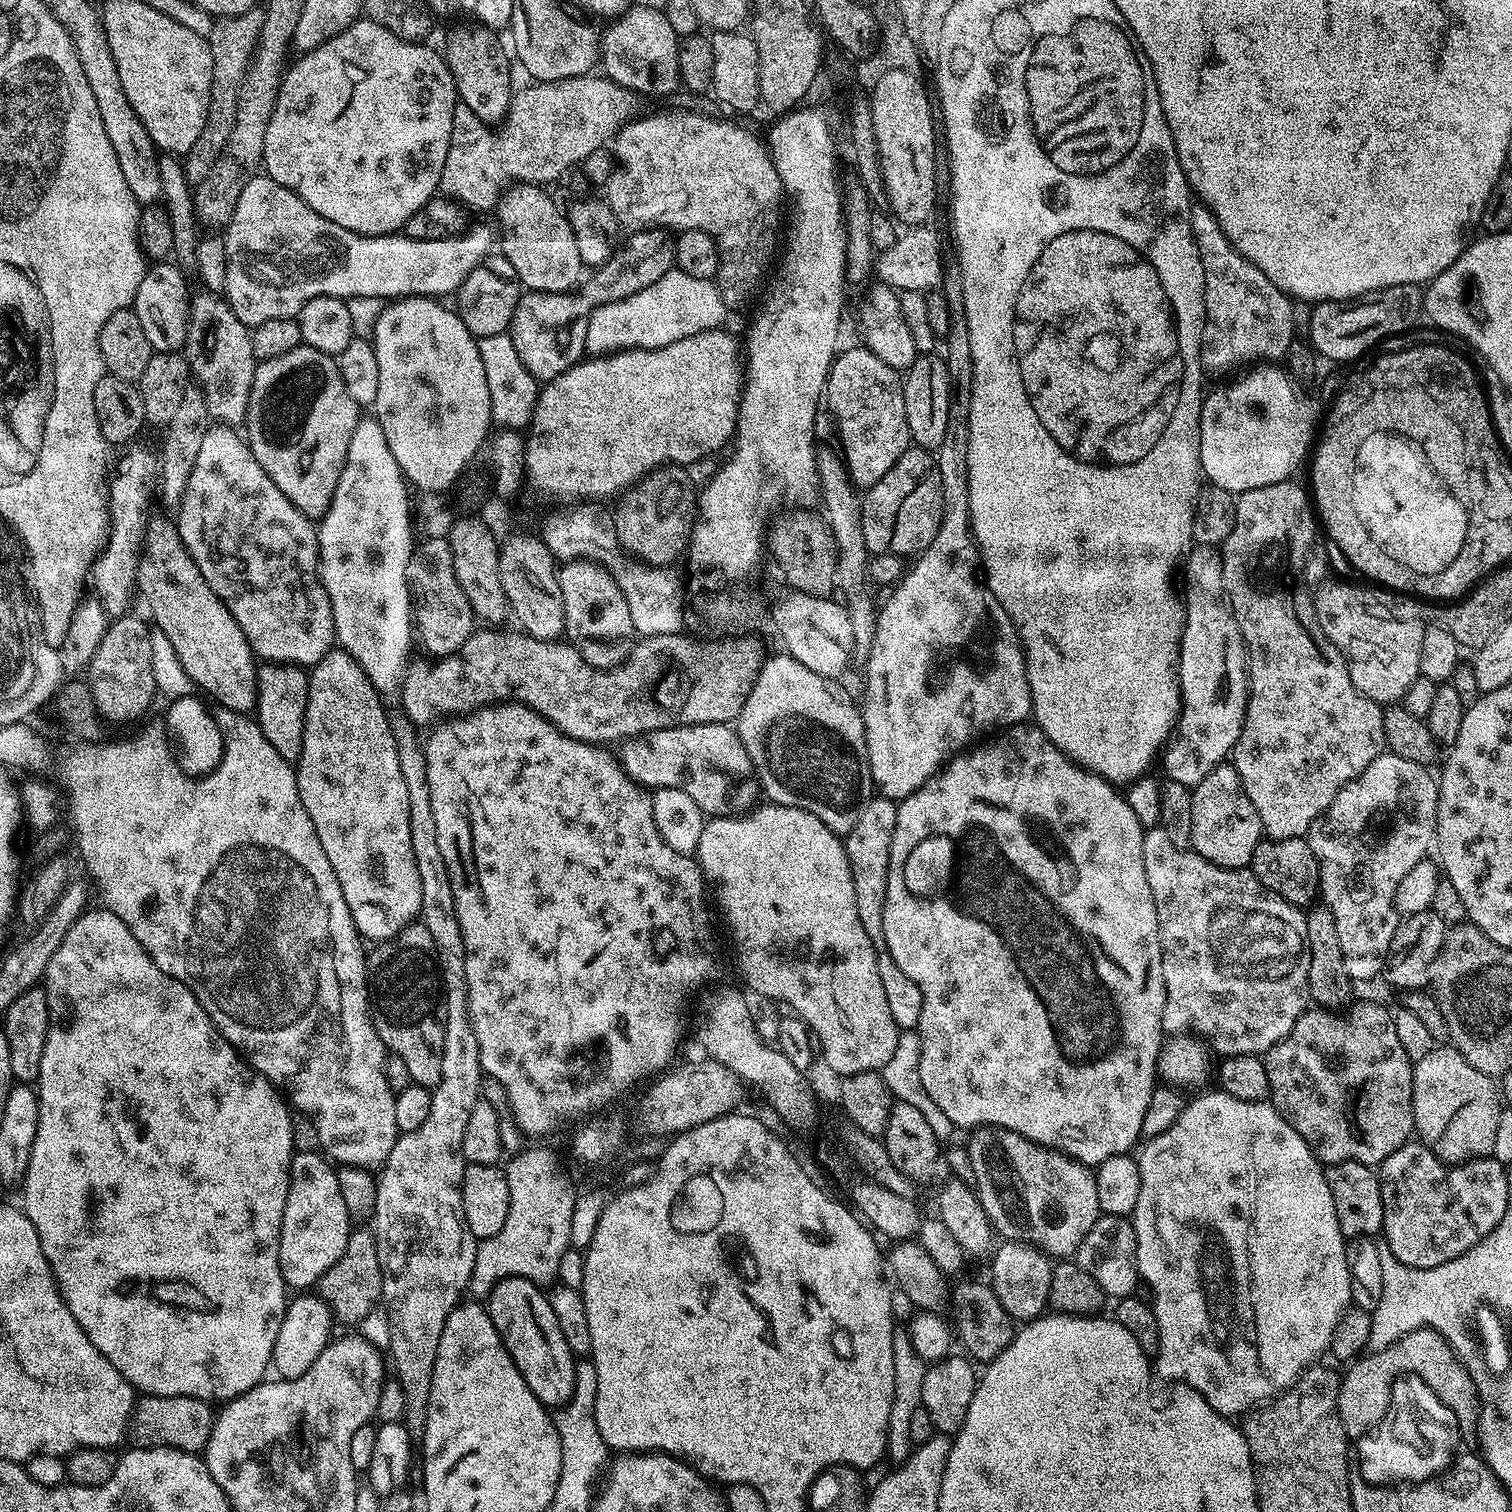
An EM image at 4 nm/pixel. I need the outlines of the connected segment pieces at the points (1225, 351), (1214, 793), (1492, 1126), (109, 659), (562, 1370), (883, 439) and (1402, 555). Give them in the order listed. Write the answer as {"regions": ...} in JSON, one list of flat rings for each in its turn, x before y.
{"regions":[[[1196,202,1190,214,1190,230,1202,258,1204,275,1204,329,1200,339,1200,367,1205,373,1228,372,1243,364,1259,365,1261,362,1280,362,1285,359,1294,339,1294,325,1291,320,1293,301,1258,266,1254,266,1226,238,1207,205]],[[1231,762,1219,764,1202,782,1192,789,1190,802,1190,826,1192,827,1191,851,1197,852,1206,862,1223,868,1247,869,1254,858,1254,850,1264,836,1264,827,1254,810,1254,802,1238,778,1238,770]],[[1437,1046,1412,1069,1412,1123,1419,1143,1449,1166,1491,1157,1502,1096,1495,1079,1474,1070,1457,1048]],[[136,616,114,619,86,667,86,681,92,692,92,702,101,721,124,724,136,720,158,696,151,665,149,625]],[[507,1277,498,1281,487,1295,486,1307,534,1398,549,1410,559,1410,568,1404,574,1394,578,1360,562,1334,562,1326,558,1326,558,1318,554,1318,554,1310,550,1310,545,1289,526,1278]],[[865,346,848,348,832,361,826,385,826,404,832,407,836,418,836,432,840,435,839,451,852,483,857,489,873,488,902,458,912,444,912,435,906,422,904,386,899,371,882,362,878,355]],[[1375,432,1358,446,1352,475,1354,514,1366,526,1385,556,1394,558,1411,572,1433,576,1458,554,1468,529,1468,512,1462,502,1440,481,1426,454,1415,440,1397,432]]]}

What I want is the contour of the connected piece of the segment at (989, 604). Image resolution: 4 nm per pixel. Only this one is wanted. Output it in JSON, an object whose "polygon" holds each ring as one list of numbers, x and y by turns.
{"polygon":[[945,263,942,271,942,295,948,303,948,333,942,337,942,359,946,366,948,382,951,384,950,406,946,418,946,434,942,437,942,446,934,449,934,466,940,475,942,482,942,498,944,499,944,517,940,523,940,529,935,538,926,546,923,552,915,557,916,565,905,571,899,584,891,589,888,601,880,604,876,613,876,629,874,630,873,645,870,646,870,654,864,670,864,704,862,700,862,715,864,717,864,737,866,738,866,750,868,751,868,769,872,775,875,791,888,800,902,801,914,790,918,790,931,776,935,776,946,761,965,751,973,742,979,741,985,734,995,733,1012,727,1014,724,1025,723,1032,715,1032,695,1030,694,1030,682,1026,678,1026,666,1024,665,1024,649,1020,646,1020,639,1016,633,1016,627,1012,619,1002,610,998,598,988,589,981,573,978,571,978,549,976,541,972,539,972,521,968,518,968,447,970,446,970,398,972,397,972,383,974,382,974,358,970,354,970,330,966,326,966,314,964,313,964,283,960,273,959,263]]}

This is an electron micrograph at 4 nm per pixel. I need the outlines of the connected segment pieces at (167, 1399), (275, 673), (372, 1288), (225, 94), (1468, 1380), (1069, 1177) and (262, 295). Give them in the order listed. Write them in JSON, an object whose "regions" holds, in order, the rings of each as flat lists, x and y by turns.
{"regions":[[[141,1395,132,1405,127,1439,138,1448,177,1448,180,1452,203,1453,212,1433,214,1408,207,1400,185,1396]],[[264,662,256,670,256,707,254,719,262,734,289,762,300,759,302,730,306,718,309,673,299,664,274,664]],[[356,1230,349,1235,348,1245,342,1258,338,1258,338,1262,334,1262,334,1266,330,1266,326,1274,322,1274,318,1295,339,1323,341,1320,344,1324,359,1325,372,1310,378,1307,382,1300,382,1270,376,1249,376,1237,371,1231]],[[254,7,237,16,226,16,215,21,212,32,206,37,210,58,212,59,212,81,210,82,210,106,206,110,206,126,202,126,202,134,194,141,194,146,182,158,186,182,193,186,202,182,206,174,210,174,214,162,218,162,218,154,226,146,230,138,230,130,234,128,234,114,240,82,248,69,252,51,256,48,256,39,262,30,263,11]],[[1419,1328,1410,1334,1406,1334,1398,1342,1394,1342,1386,1350,1381,1352,1368,1352,1347,1365,1348,1373,1343,1373,1340,1389,1338,1390,1338,1418,1344,1427,1344,1433,1349,1438,1364,1438,1382,1422,1384,1411,1388,1409,1388,1396,1392,1393,1392,1383,1405,1374,1420,1376,1434,1394,1454,1414,1454,1418,1460,1427,1460,1435,1465,1441,1477,1439,1480,1431,1480,1393,1477,1392,1468,1367,1461,1362,1455,1350,1446,1342,1441,1332,1435,1332,1432,1328]],[[985,1124,969,1136,972,1137,966,1141,966,1147,970,1154,970,1166,974,1166,974,1191,979,1196,982,1210,986,1210,993,1229,999,1235,1001,1232,1004,1240,1031,1244,1049,1258,1075,1257,1078,1246,1082,1246,1082,1238,1090,1234,1094,1222,1102,1215,1093,1169,1087,1164,1079,1164,1077,1160,1055,1148,1043,1148,1014,1130,993,1124]],[[257,174,242,186,242,194,238,194,238,206,234,206,232,221,228,223,226,231,222,236,226,246,226,278,224,279,223,297,227,300,228,305,234,310,234,314,243,324,255,326,262,322,270,322,270,318,296,318,299,317,302,306,310,302,310,298,319,296,339,296,349,298,352,296,361,296,362,298,378,298,380,301,388,302,393,298,403,298,405,296,431,296,433,298,444,298,444,295,455,294,460,291,462,282,470,274,470,270,481,267,485,263,486,257,494,248,494,232,488,228,469,227,467,231,458,236,445,236,443,238,421,238,415,240,406,234,393,234,390,236,363,236,357,232,346,230,346,226,338,226,338,222,330,222,330,218,322,218,298,194,286,190,278,182,274,182,266,174]]]}

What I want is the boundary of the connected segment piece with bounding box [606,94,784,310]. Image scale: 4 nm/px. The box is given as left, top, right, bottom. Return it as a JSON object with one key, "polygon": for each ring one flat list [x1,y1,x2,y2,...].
{"polygon":[[684,94,680,104,692,112,660,112,628,124,616,136,614,167,606,185,606,199,617,221,628,230,702,230,716,243,717,266,714,283,729,309,736,310,752,296,768,263,778,252,776,231,780,228,780,200,784,187,769,149,750,132,728,120,714,120,696,112,701,97]]}

